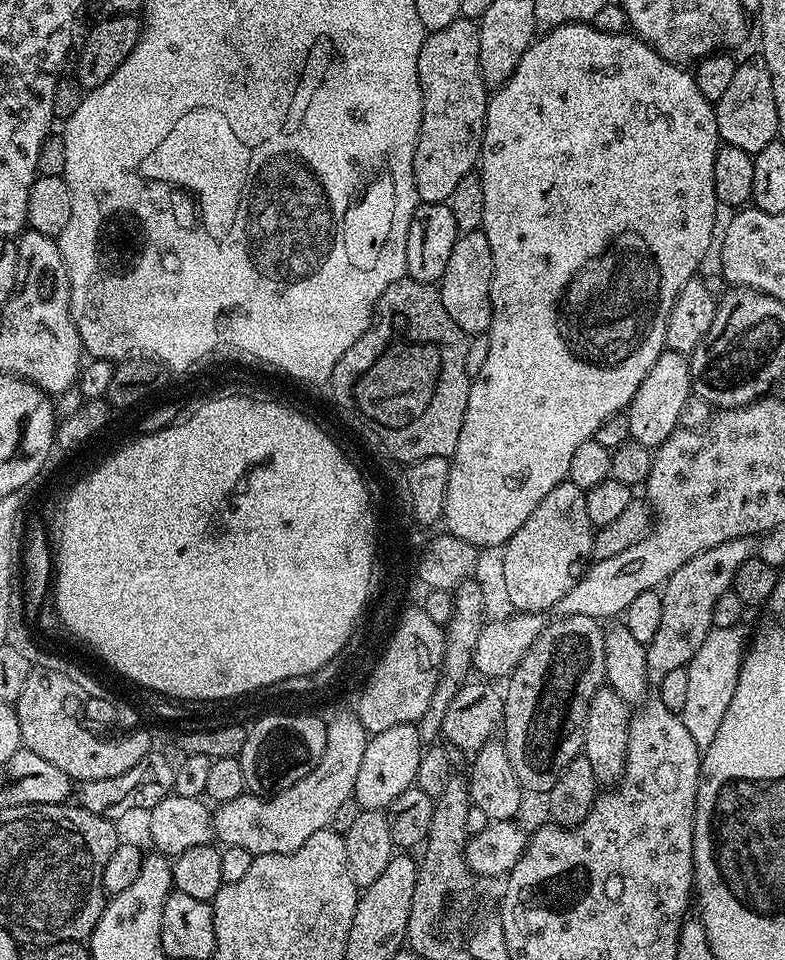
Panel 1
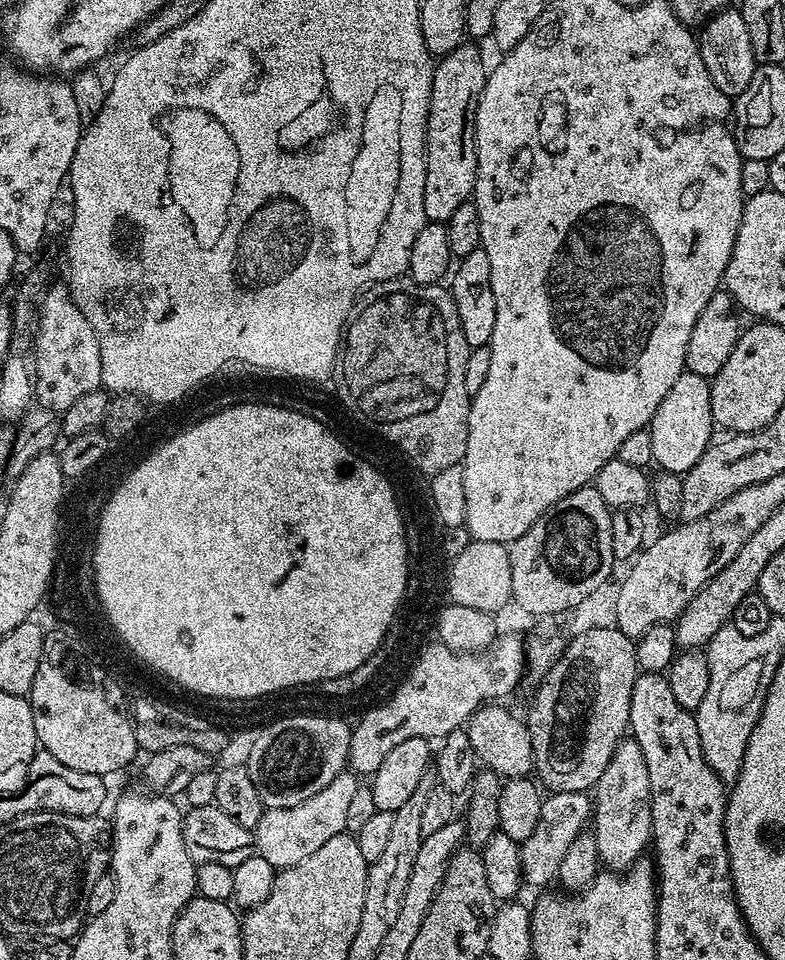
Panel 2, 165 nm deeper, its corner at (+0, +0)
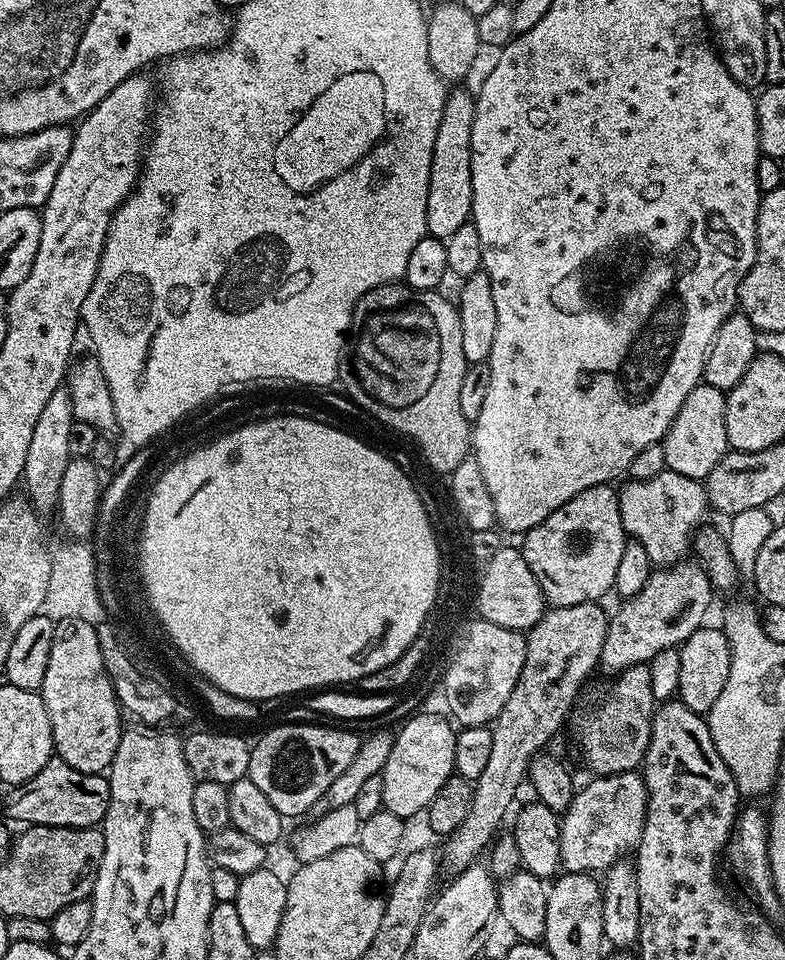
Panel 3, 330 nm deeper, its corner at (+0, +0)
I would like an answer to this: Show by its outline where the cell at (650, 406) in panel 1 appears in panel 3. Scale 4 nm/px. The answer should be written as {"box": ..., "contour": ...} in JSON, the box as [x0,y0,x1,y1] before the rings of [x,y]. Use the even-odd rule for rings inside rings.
{"box":[662,382,730,482],"contour":[[[703,382],[694,386],[694,390],[686,394],[686,402],[682,402],[682,410],[678,410],[662,443],[666,450],[667,471],[686,474],[686,478],[694,478],[701,482],[707,481],[710,470],[714,470],[714,466],[718,466],[718,462],[730,451],[726,438],[726,393]]]}

